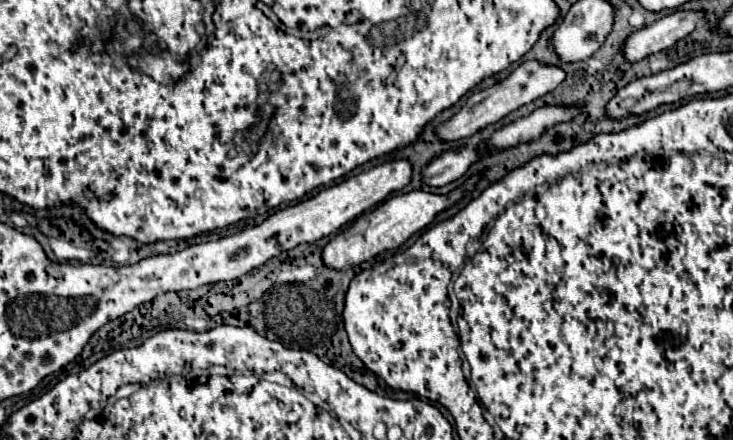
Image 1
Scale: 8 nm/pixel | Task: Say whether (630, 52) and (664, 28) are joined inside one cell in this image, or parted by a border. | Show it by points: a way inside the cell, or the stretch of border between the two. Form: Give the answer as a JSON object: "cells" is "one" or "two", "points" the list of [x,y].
{"cells":"one","points":[[644,40]]}

